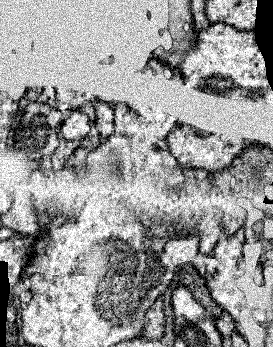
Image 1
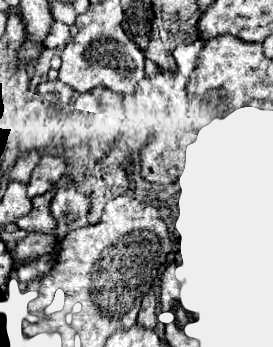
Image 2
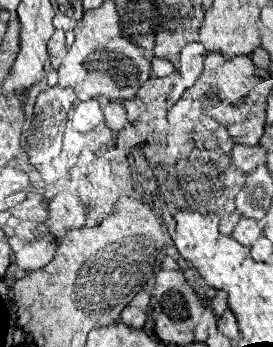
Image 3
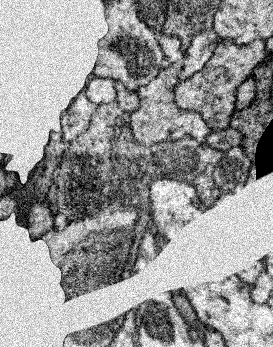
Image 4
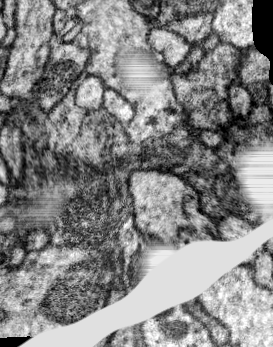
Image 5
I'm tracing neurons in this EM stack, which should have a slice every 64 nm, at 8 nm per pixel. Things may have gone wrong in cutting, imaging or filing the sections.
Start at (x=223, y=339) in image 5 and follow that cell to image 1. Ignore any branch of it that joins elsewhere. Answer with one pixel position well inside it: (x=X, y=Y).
(x=225, y=324)

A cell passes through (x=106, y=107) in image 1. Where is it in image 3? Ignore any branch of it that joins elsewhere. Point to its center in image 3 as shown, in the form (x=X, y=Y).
(x=115, y=112)

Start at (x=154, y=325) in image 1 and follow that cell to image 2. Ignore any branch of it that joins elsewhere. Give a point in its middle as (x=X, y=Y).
(x=147, y=317)

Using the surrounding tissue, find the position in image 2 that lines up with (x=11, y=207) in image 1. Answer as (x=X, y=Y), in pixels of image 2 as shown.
(x=31, y=212)

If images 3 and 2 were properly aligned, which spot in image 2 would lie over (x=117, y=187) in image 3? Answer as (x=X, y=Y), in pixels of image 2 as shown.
(x=115, y=191)

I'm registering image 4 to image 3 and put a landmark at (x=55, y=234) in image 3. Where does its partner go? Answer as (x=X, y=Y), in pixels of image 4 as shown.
(x=34, y=232)

